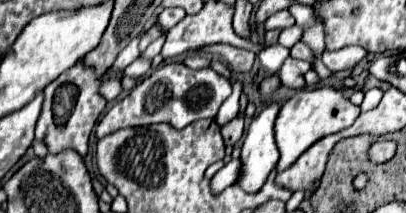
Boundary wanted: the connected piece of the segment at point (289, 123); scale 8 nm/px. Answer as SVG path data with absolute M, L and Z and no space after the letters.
M332 87L298 91L280 107L280 113L276 117L274 131L276 131L276 145L280 149L280 161L276 165L276 173L282 173L292 163L296 163L296 159L324 135L350 127L358 115L360 115L360 107L352 105L346 97L342 97L342 93L338 93Z

